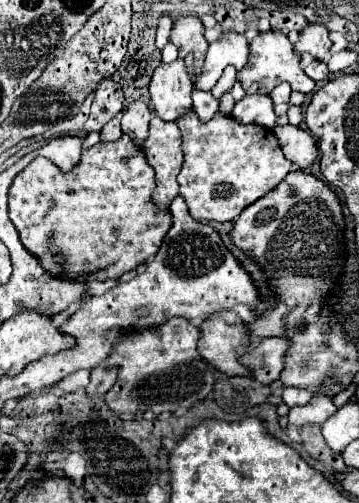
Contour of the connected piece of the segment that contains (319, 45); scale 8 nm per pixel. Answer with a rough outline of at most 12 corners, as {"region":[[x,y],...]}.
{"region":[[308,24],[298,52],[324,60],[332,42],[320,24]]}

